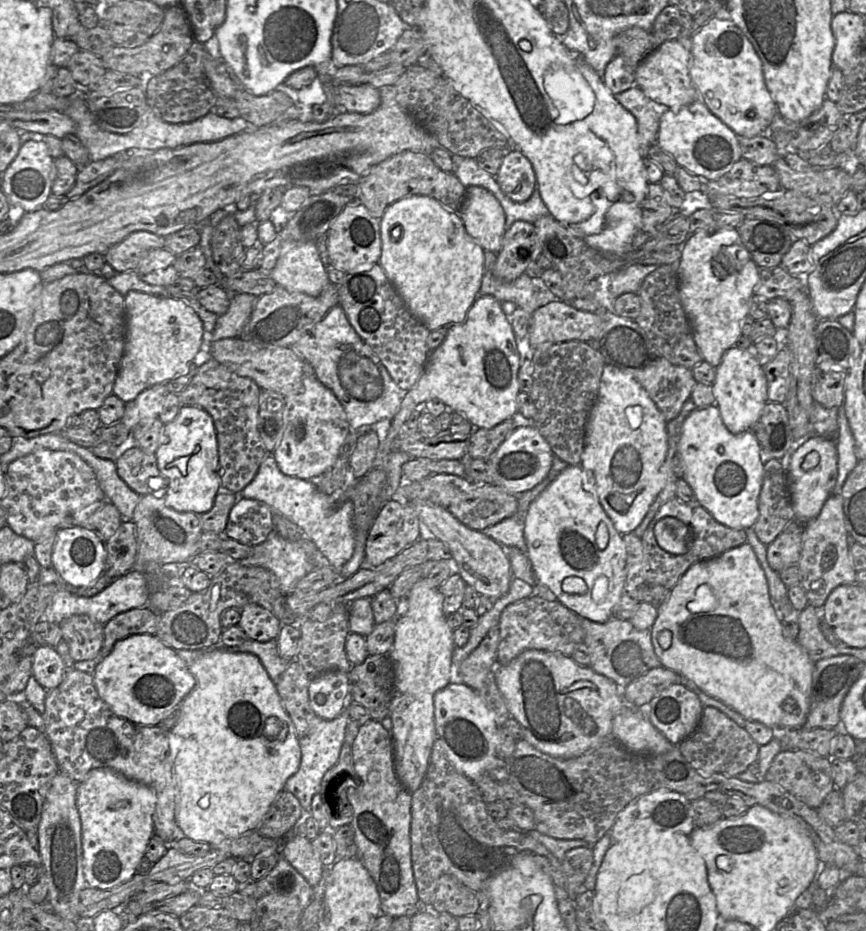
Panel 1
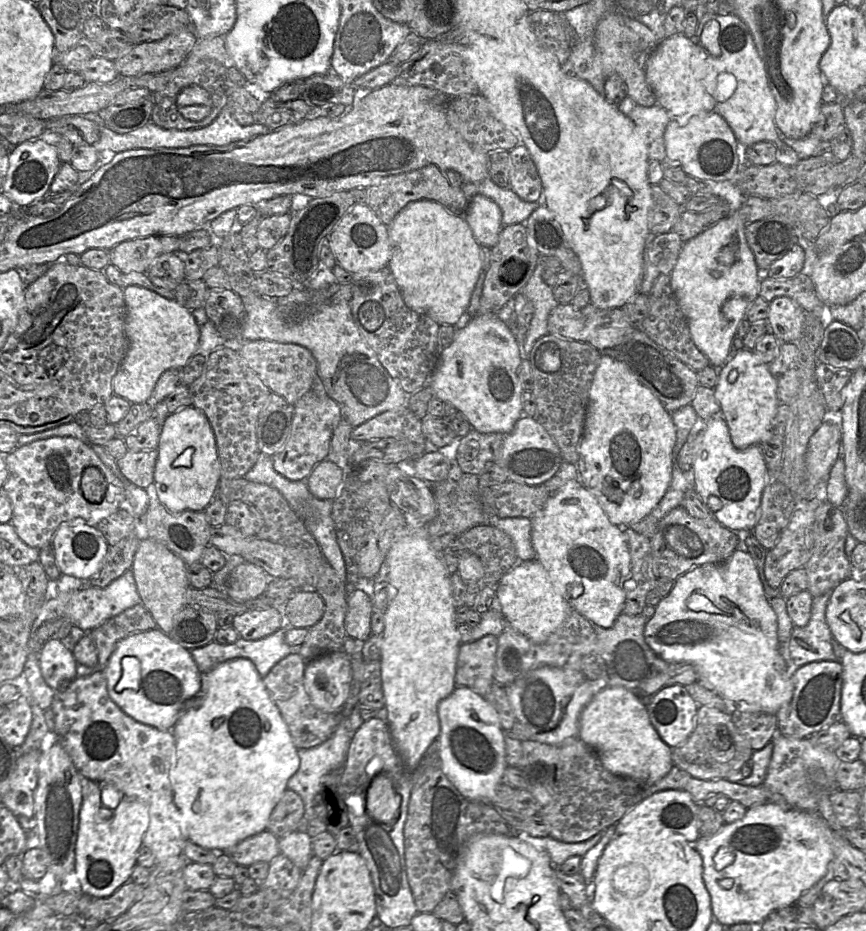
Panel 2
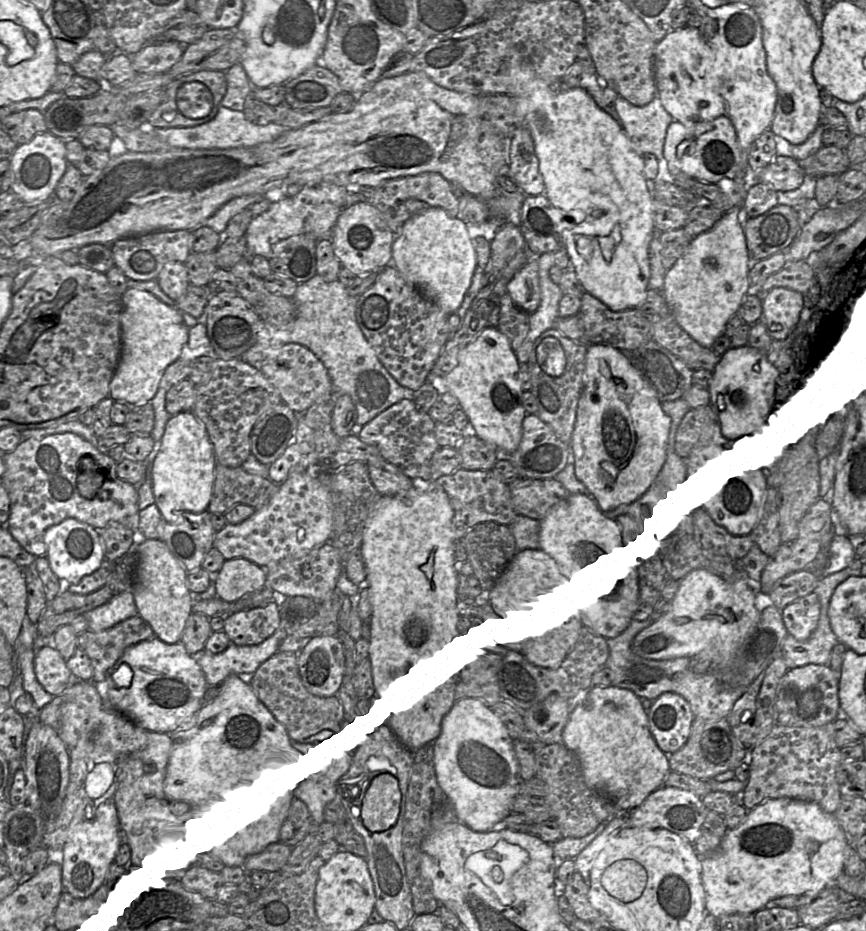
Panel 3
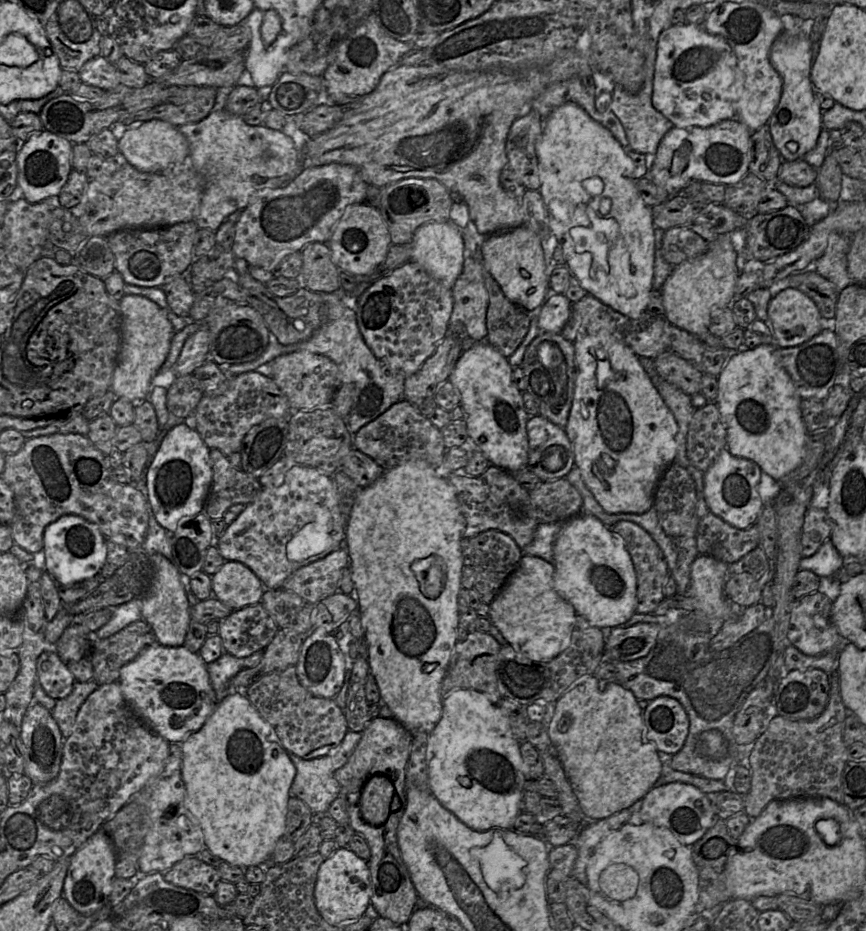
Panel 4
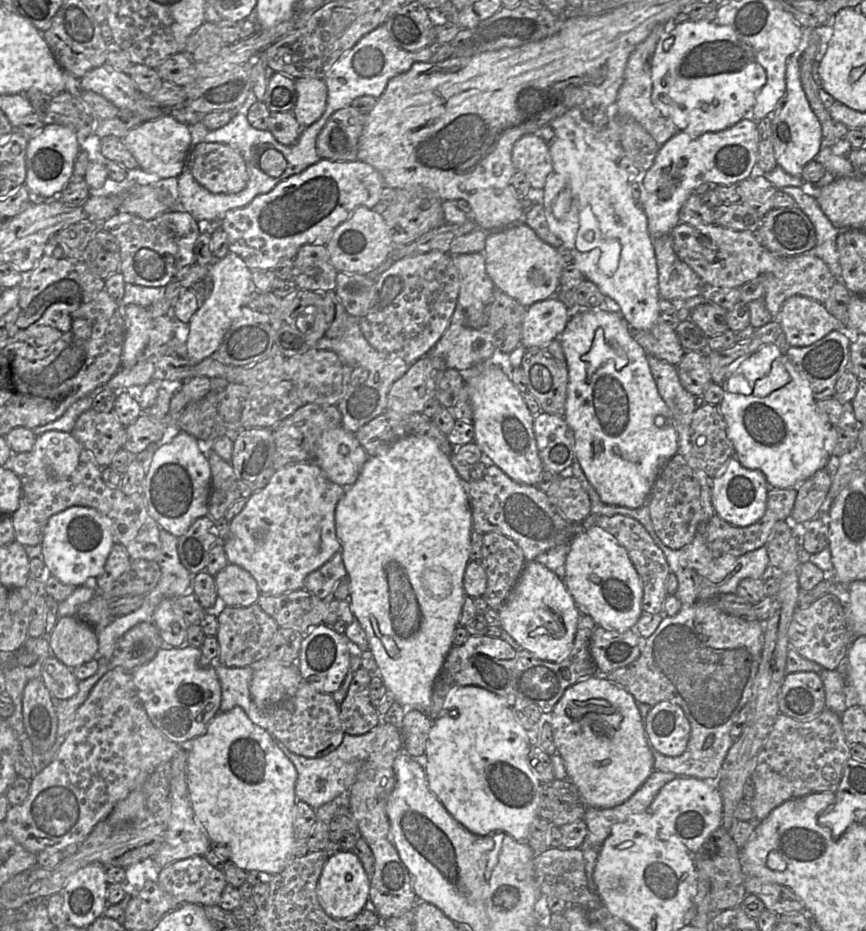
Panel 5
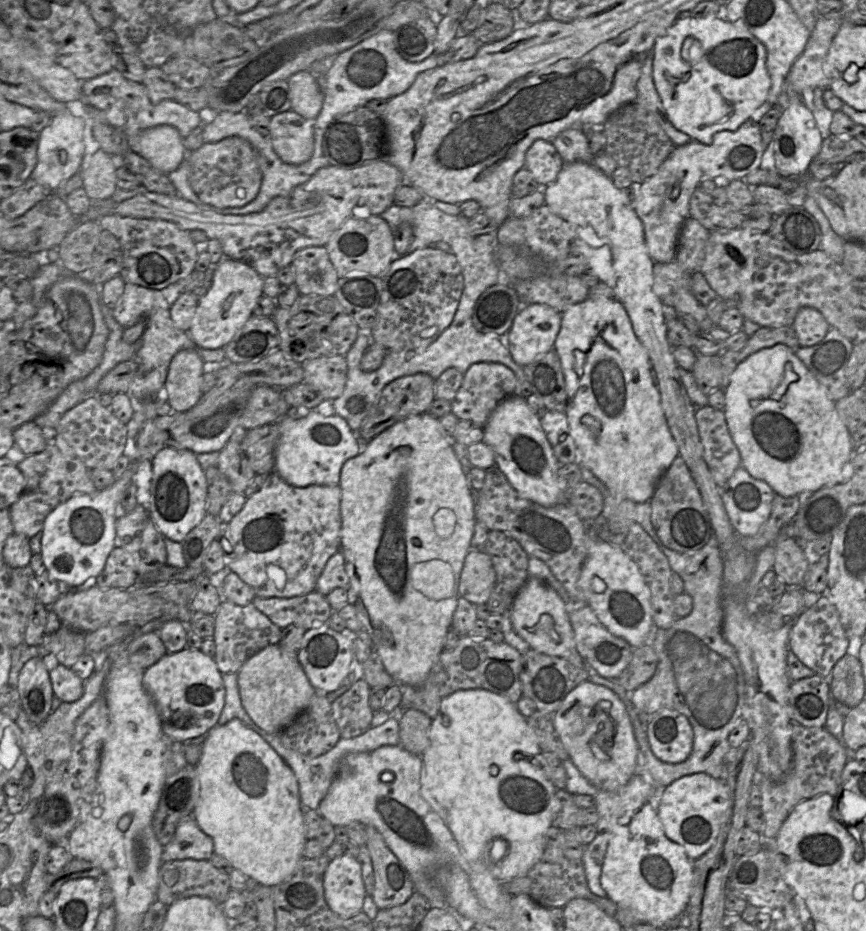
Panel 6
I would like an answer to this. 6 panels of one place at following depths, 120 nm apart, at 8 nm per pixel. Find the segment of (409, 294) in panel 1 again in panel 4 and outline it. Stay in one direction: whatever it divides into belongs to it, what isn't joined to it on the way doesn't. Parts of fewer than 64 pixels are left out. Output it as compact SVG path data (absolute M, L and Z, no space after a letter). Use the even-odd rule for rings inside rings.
M429 222L421 225L414 233L411 246L411 260L425 269L435 280L452 290L463 270L465 259L464 241L461 229L449 222Z

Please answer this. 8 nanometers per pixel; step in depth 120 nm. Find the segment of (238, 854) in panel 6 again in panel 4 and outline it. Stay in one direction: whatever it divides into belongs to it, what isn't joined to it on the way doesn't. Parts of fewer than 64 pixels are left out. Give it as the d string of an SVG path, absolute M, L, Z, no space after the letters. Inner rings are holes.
M229 693L198 731L181 744L185 804L199 826L206 847L232 866L247 869L267 866L277 842L284 837L290 788L296 767L272 726L251 704L245 693Z

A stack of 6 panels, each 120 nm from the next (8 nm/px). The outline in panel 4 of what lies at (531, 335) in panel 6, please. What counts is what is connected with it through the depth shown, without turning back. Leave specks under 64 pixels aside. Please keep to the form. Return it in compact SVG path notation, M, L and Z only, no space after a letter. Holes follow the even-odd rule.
M550 293L545 302L532 313L538 316L541 333L561 333L571 315L572 303L563 294Z

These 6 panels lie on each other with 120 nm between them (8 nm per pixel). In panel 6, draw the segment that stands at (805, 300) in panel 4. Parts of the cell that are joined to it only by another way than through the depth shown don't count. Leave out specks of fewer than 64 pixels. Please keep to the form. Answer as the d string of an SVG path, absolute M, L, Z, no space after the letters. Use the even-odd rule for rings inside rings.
M802 307L797 312L792 328L801 347L818 344L831 329L822 313L811 307Z

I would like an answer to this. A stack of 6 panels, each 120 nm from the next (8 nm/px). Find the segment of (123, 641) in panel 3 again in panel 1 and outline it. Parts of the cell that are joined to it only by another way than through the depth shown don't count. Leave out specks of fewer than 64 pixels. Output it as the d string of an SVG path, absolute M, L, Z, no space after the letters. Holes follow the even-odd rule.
M135 608L116 615L104 625L104 640L100 653L108 655L118 640L134 634L155 635L158 627L158 615L160 614L162 613L157 613L151 608Z

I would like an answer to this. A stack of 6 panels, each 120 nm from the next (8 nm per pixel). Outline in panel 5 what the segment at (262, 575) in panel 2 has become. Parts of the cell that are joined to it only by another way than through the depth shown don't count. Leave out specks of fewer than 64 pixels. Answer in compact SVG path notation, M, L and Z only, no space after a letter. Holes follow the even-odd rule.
M228 563L215 576L220 606L248 607L257 604L260 591L252 575L243 568Z

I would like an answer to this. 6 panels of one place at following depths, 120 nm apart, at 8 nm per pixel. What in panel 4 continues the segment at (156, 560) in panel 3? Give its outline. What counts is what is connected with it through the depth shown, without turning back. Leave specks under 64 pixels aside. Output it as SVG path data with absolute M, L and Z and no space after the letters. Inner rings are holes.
M159 553L151 555L150 561L152 563L152 579L148 590L141 597L142 619L149 624L157 642L161 645L183 646L191 622L191 606L180 582L180 571L169 559Z

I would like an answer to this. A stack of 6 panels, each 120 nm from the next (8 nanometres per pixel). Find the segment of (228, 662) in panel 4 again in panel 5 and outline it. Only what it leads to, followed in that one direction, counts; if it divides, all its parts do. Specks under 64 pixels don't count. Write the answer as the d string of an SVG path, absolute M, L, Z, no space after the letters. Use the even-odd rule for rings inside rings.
M214 662L214 667L221 685L220 712L240 706L254 724L267 730L267 719L250 695L253 667L226 667L218 662Z

